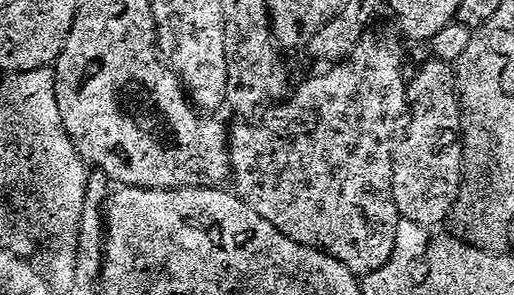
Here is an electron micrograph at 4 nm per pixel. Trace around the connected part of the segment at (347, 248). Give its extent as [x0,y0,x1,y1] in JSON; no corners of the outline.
[230,33,410,277]

